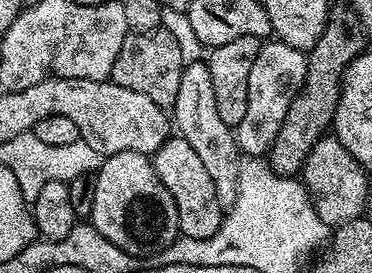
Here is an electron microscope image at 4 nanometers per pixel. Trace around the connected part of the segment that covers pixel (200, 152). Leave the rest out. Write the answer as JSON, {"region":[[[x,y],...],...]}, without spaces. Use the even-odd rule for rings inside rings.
{"region":[[[187,63],[182,70],[180,90],[172,97],[172,124],[177,135],[182,136],[196,150],[196,155],[216,186],[216,198],[223,210],[229,210],[236,202],[236,190],[240,186],[240,162],[244,158],[238,150],[233,128],[229,128],[216,110],[216,90],[212,90],[212,74],[209,63]]]}

